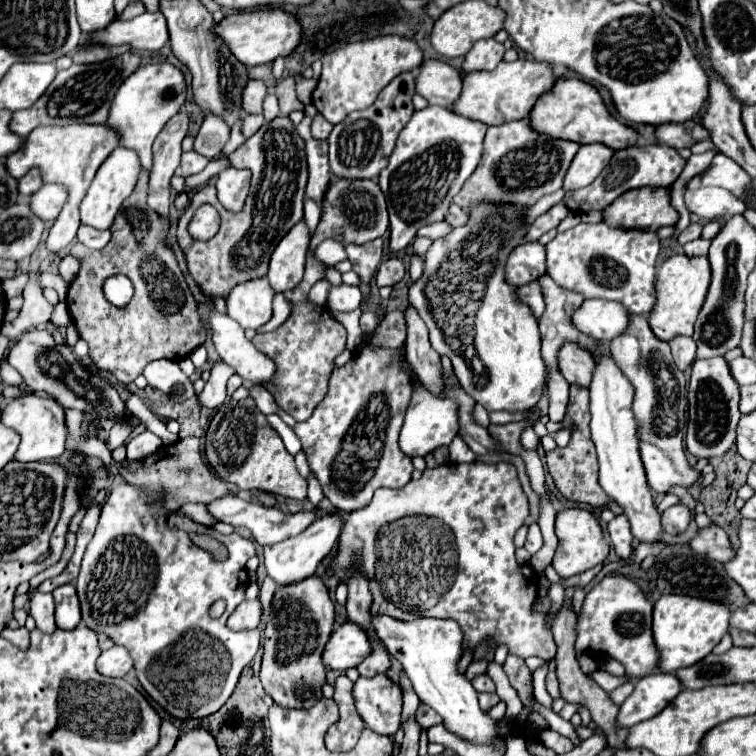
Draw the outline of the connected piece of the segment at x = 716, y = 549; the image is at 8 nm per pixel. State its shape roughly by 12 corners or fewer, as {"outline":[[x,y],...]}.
{"outline":[[699,528],[689,540],[693,552],[721,564],[735,554],[725,530]]}

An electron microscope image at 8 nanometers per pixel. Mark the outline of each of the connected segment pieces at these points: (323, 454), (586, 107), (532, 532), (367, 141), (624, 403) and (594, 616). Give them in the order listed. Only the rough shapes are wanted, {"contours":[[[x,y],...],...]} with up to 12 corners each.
{"contours":[[[363,346],[295,426],[341,512],[403,488],[399,350]],[[561,78],[529,114],[537,132],[613,150],[639,132],[595,86]],[[537,524],[529,526],[525,548],[533,556],[543,546]],[[415,78],[329,134],[335,178],[377,180],[413,110]],[[609,356],[591,386],[599,484],[639,542],[661,520],[639,458],[633,386]],[[605,576],[577,618],[577,652],[643,678],[657,670],[653,604]]]}

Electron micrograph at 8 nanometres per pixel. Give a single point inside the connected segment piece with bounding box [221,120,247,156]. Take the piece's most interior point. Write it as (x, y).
(236, 139)

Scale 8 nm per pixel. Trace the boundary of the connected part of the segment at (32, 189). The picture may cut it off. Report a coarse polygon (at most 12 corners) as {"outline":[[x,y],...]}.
{"outline":[[39,170],[19,178],[19,194],[31,196],[43,186]]}

